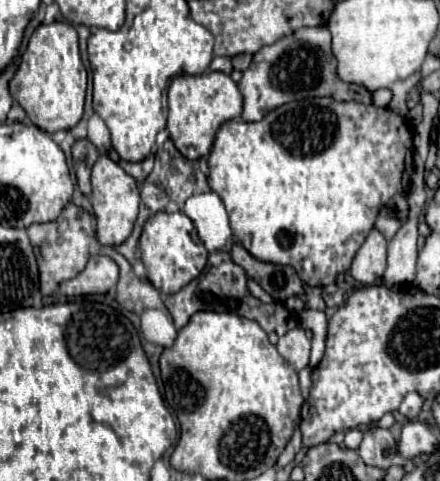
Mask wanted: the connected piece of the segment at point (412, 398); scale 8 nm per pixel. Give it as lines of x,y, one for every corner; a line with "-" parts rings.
407,393
405,399
401,401
399,413
407,419
417,419
417,415
421,411
421,405
423,405
423,397
419,393

